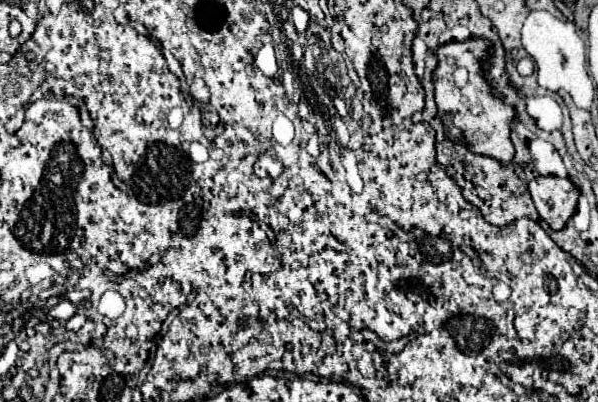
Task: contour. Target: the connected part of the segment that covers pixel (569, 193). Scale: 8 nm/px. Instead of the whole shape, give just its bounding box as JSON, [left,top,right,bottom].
[530,176,578,230]

